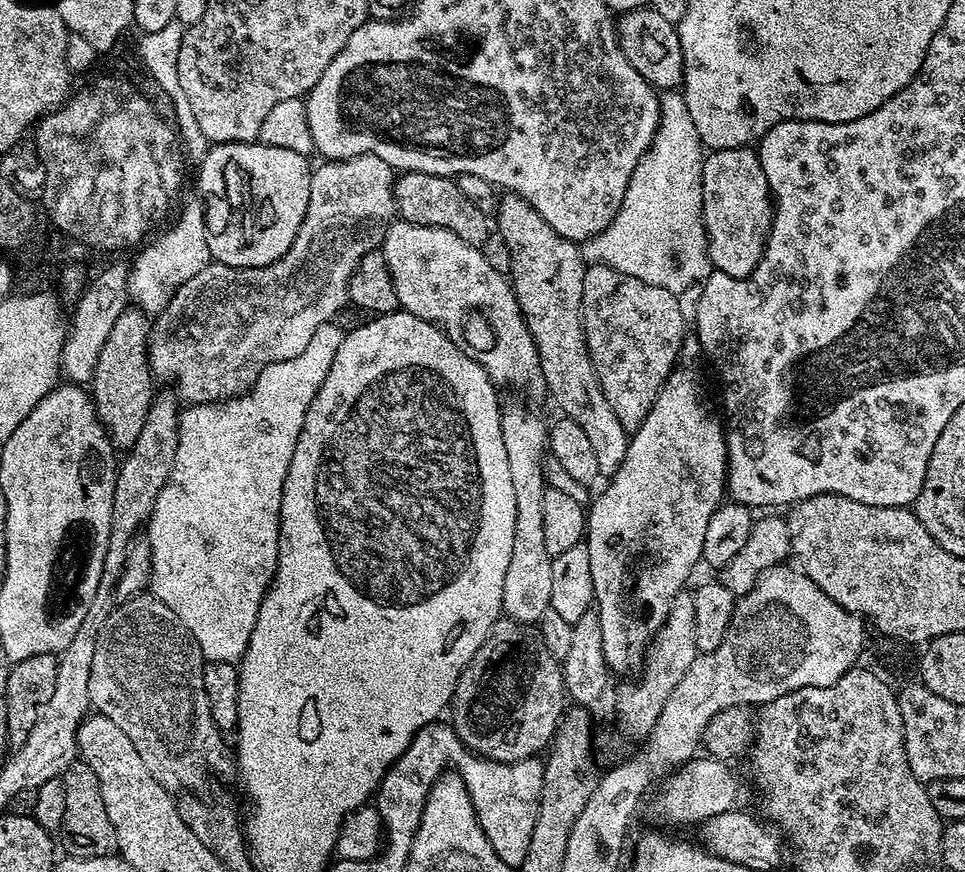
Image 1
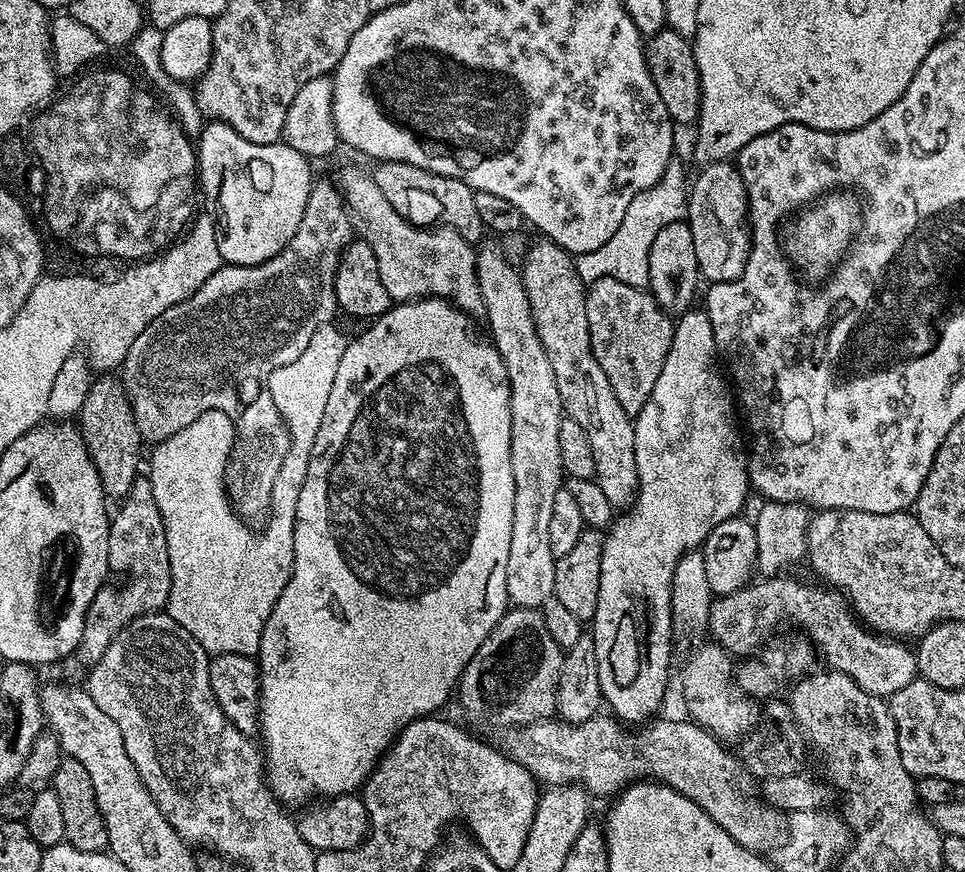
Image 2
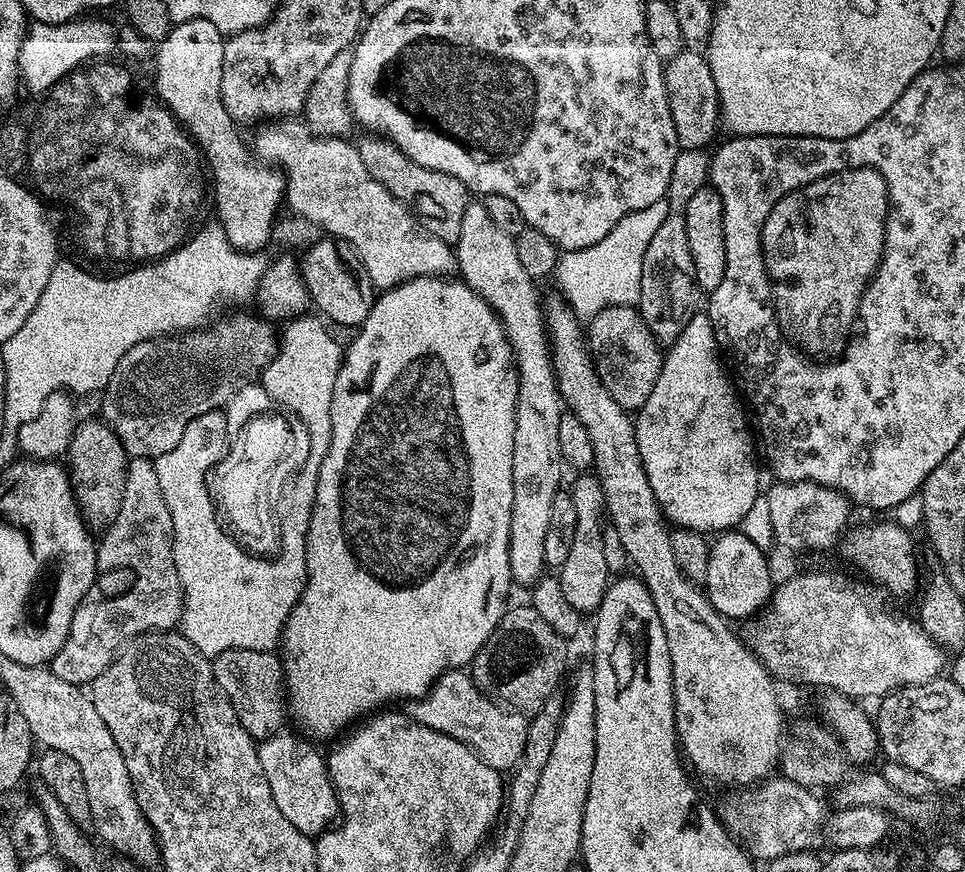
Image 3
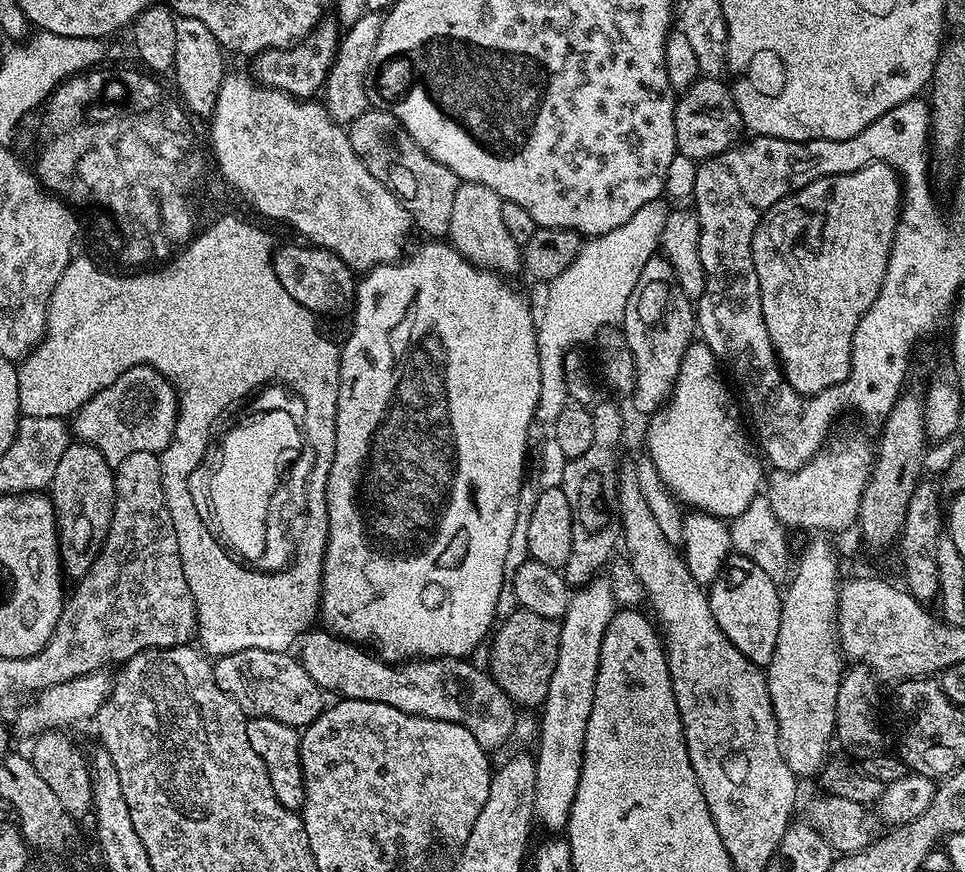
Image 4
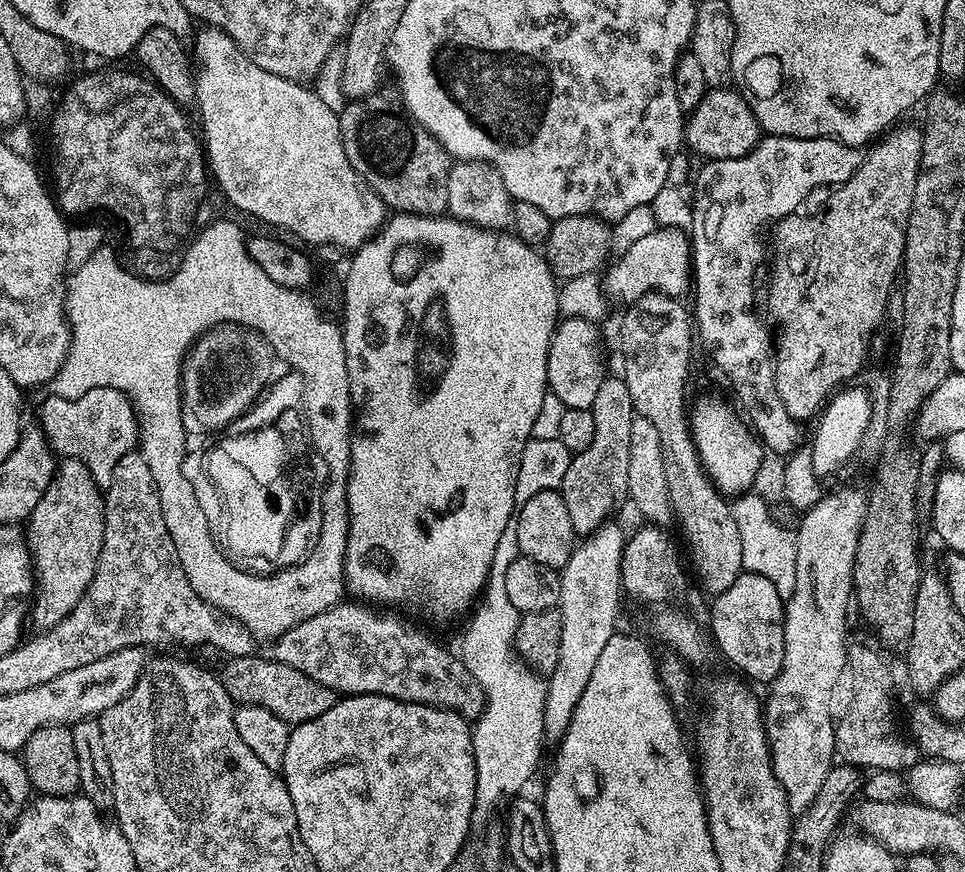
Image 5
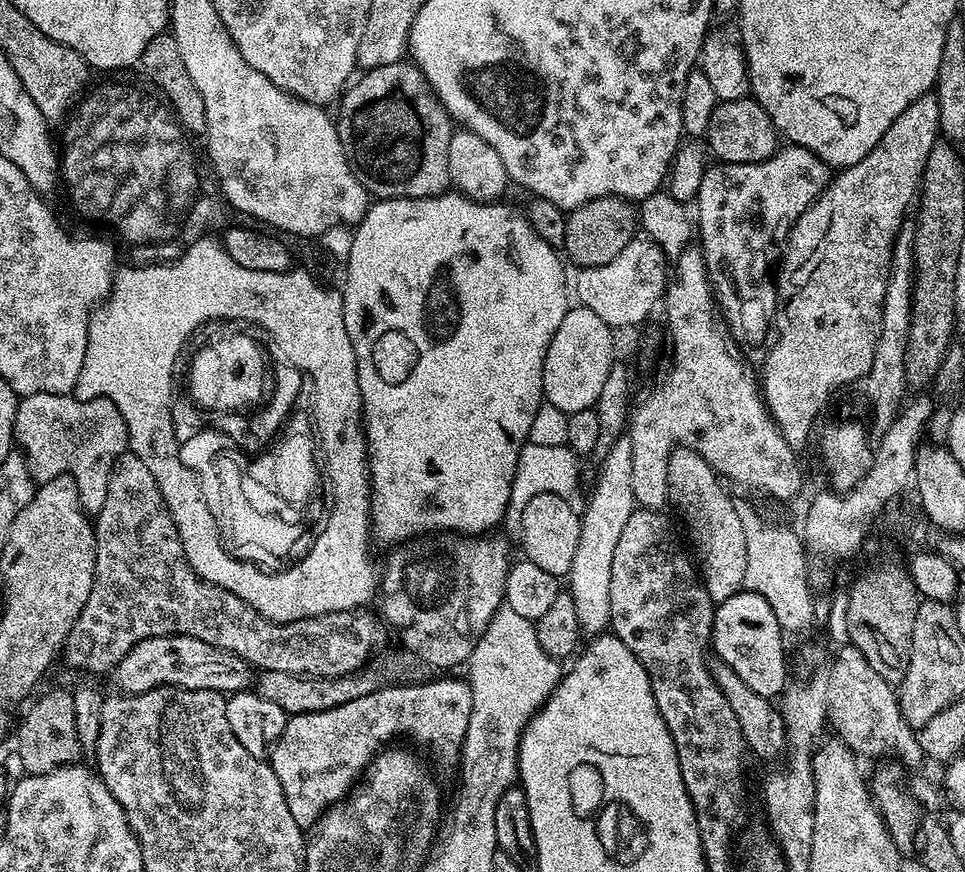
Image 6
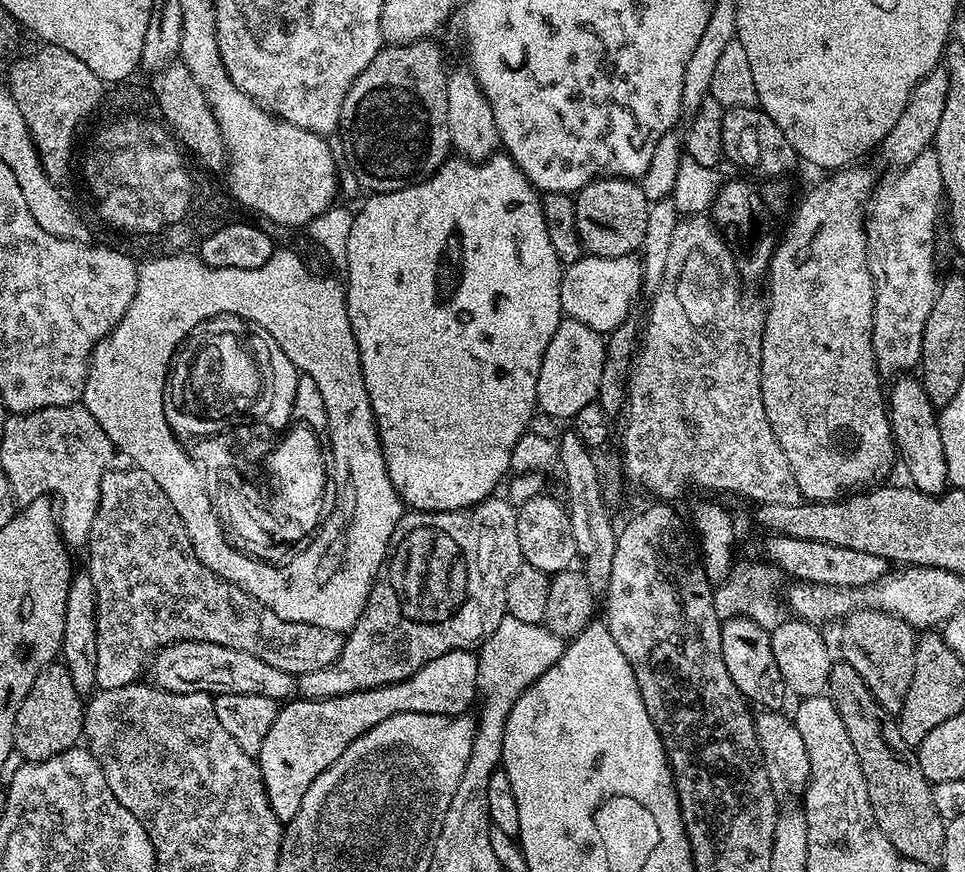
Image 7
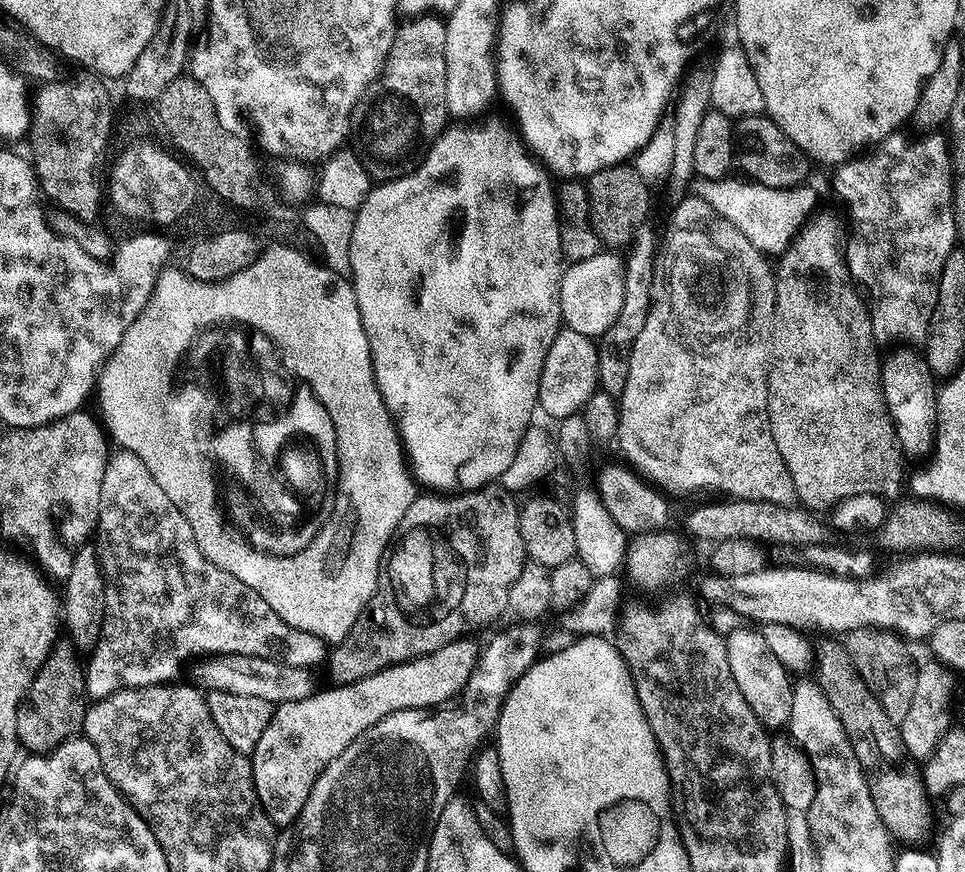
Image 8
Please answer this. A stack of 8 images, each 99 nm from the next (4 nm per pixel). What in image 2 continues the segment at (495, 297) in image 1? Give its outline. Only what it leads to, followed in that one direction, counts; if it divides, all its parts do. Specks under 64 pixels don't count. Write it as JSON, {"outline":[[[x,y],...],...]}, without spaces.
{"outline":[[[348,168],[338,179],[338,187],[350,217],[350,223],[365,240],[378,258],[378,274],[382,274],[382,286],[393,302],[411,302],[425,298],[447,300],[449,304],[469,314],[484,311],[482,294],[476,277],[476,254],[473,245],[452,228],[433,226],[417,228],[404,220],[390,202],[386,202],[382,190],[374,186],[371,175],[360,168]]]}

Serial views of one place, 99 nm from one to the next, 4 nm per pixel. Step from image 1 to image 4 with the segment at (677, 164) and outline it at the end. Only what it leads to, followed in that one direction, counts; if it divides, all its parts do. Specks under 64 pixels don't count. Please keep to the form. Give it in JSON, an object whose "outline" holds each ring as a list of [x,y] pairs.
{"outline":[[[663,199],[655,200],[642,206],[637,214],[617,230],[600,235],[583,243],[580,253],[558,274],[558,278],[547,281],[548,297],[544,300],[544,317],[539,317],[536,329],[536,341],[538,342],[538,366],[542,370],[542,390],[540,391],[540,404],[536,408],[535,423],[550,426],[562,414],[562,410],[570,403],[568,395],[568,383],[564,381],[564,357],[568,355],[573,346],[580,346],[583,340],[591,341],[600,335],[604,328],[619,325],[626,314],[626,304],[630,294],[634,291],[635,283],[642,272],[643,266],[651,256],[657,255],[662,230],[666,226],[670,208]]]}

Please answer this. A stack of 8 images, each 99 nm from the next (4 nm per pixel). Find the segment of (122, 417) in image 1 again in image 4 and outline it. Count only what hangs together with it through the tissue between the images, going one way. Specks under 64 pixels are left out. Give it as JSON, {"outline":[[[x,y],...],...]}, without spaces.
{"outline":[[[79,442],[69,443],[66,454],[62,454],[62,458],[58,462],[58,466],[54,469],[54,478],[50,485],[50,499],[52,501],[52,509],[56,515],[56,536],[60,540],[60,563],[65,577],[71,578],[73,581],[79,582],[87,572],[92,569],[92,563],[98,558],[100,547],[104,544],[106,534],[110,530],[110,522],[114,514],[114,502],[116,501],[116,478],[114,475],[113,465],[106,462],[106,458],[94,446],[89,444],[81,444]]]}

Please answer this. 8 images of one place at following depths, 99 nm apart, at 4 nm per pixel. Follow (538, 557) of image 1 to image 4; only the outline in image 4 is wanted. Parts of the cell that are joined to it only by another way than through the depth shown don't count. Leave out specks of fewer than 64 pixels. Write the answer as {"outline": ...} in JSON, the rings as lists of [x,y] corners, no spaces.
{"outline":[[[478,182],[460,183],[458,194],[454,194],[447,239],[471,264],[491,268],[493,272],[501,274],[519,273],[522,268],[522,245],[510,238],[510,233],[502,222],[503,205],[500,195],[490,190],[490,186],[482,186]]]}

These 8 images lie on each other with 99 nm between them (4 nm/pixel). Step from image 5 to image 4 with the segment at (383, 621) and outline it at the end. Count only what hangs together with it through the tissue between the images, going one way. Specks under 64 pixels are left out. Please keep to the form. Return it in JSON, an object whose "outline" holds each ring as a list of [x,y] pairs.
{"outline":[[[327,630],[316,631],[303,633],[298,644],[298,659],[306,674],[310,674],[325,693],[337,692],[337,697],[346,700],[382,702],[406,714],[466,726],[485,750],[500,748],[511,738],[514,711],[511,698],[492,681],[483,667],[475,668],[471,659],[434,656],[389,662],[379,655],[371,656],[367,647],[351,640],[339,639]]]}

